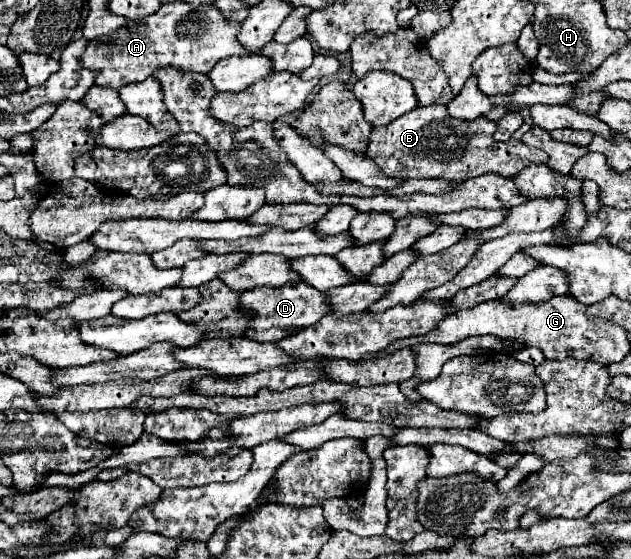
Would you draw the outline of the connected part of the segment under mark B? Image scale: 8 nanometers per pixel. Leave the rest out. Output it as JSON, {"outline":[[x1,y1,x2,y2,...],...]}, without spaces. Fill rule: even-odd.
{"outline":[[444,105,416,107,414,111,398,117,396,121,374,127,366,157,370,157,384,175,394,179,456,179,466,181,486,173,500,173,514,177,532,163,546,163,548,157,542,149,526,147,522,141,496,141,496,121,488,117,476,117,474,121,462,121,448,115]]}

